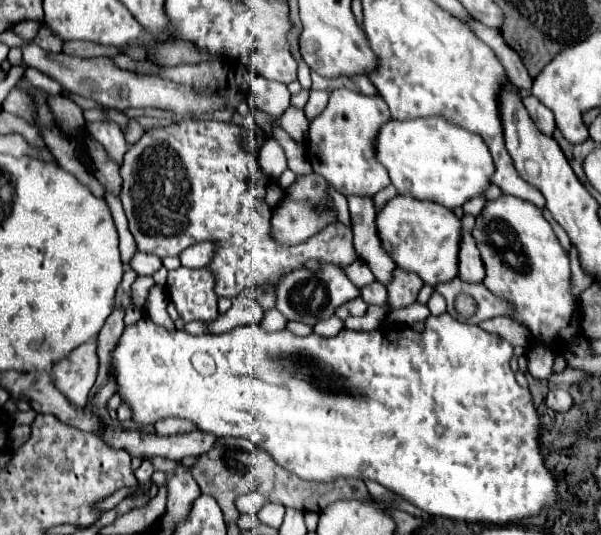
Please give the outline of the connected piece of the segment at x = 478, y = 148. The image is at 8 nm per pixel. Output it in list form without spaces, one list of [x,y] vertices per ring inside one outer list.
[[[391,119],[381,125],[377,135],[377,157],[387,167],[391,183],[399,193],[411,193],[417,199],[429,199],[449,209],[461,207],[473,197],[485,197],[495,171],[489,149],[479,135],[431,119]]]

